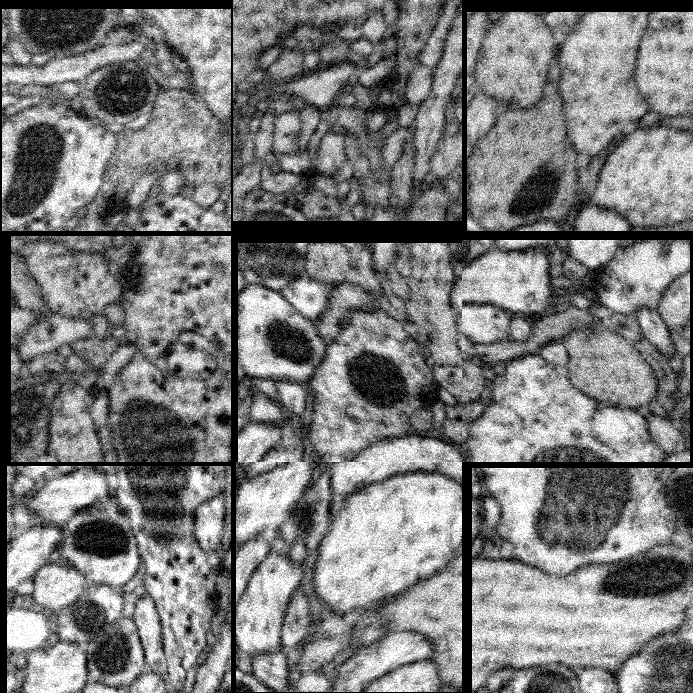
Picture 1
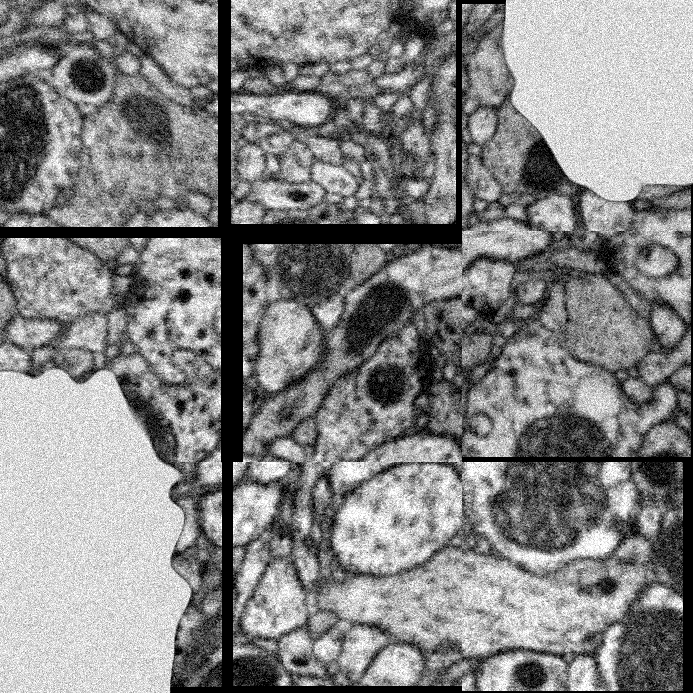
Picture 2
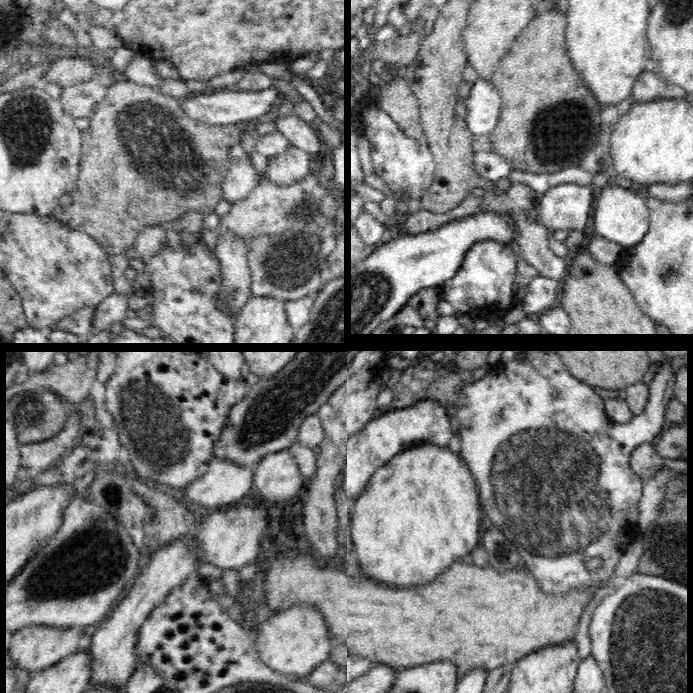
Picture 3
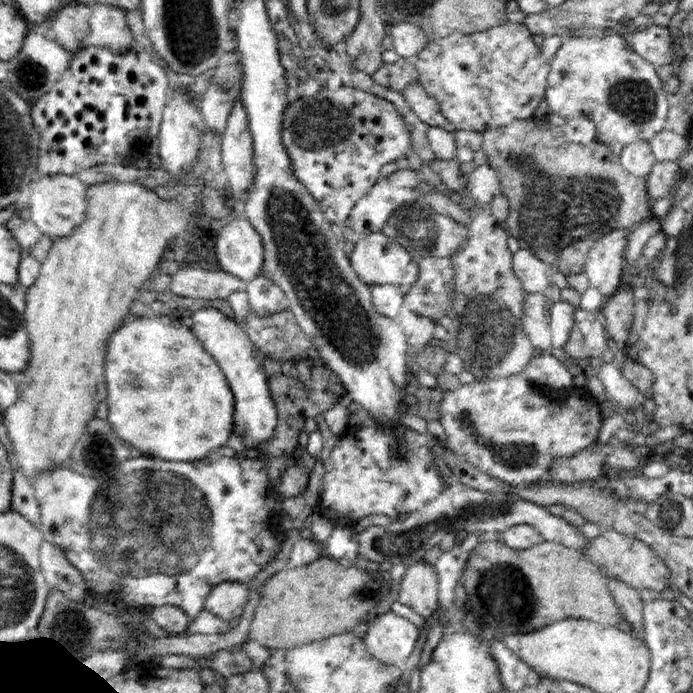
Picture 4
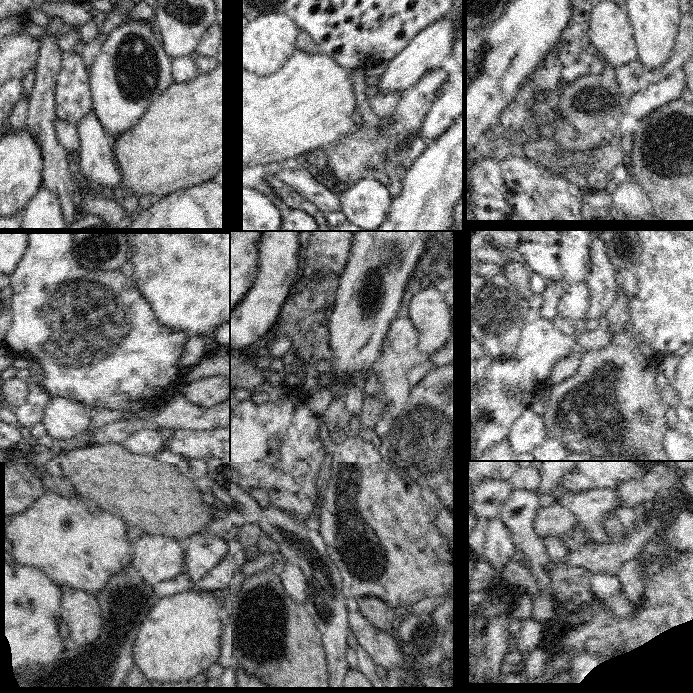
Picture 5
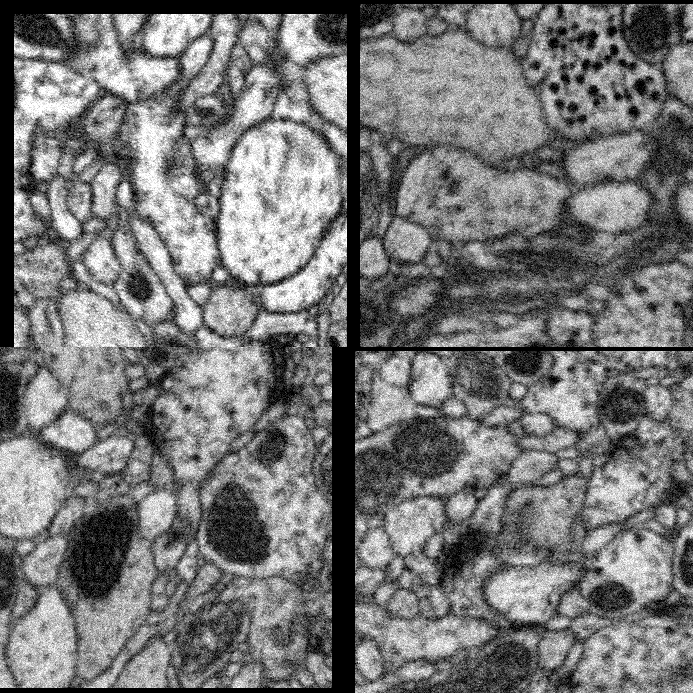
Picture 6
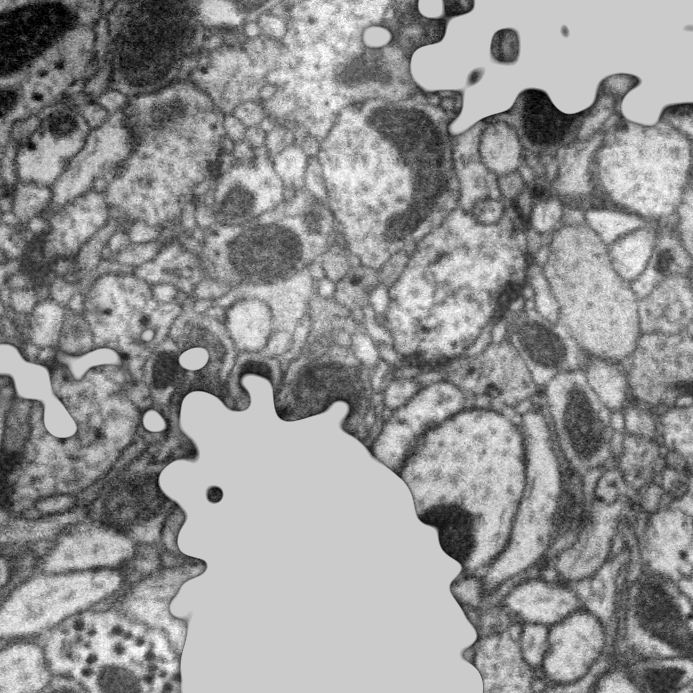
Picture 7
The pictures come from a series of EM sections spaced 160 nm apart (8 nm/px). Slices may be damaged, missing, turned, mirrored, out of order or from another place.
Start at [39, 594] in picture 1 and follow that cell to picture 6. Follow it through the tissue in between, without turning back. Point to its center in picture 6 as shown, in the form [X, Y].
[692, 73]

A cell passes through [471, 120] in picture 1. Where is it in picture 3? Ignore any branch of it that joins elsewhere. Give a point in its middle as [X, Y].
[483, 108]

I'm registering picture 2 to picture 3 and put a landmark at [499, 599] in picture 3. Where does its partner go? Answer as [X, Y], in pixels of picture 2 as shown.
[473, 589]

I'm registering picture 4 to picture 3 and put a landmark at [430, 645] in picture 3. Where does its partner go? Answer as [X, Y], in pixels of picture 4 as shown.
[40, 344]

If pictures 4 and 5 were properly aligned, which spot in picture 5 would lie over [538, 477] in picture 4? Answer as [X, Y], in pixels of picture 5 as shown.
[357, 574]

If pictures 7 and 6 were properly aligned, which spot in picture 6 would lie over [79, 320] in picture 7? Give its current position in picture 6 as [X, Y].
[616, 409]

